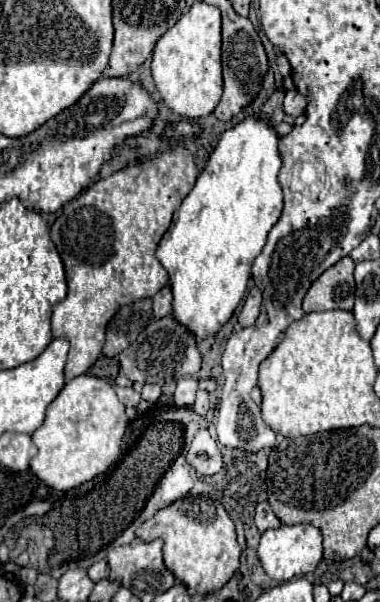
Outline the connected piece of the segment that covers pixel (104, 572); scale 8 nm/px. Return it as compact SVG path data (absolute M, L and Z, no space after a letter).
M102 559L98 563L94 563L90 569L88 569L88 577L92 581L100 581L100 579L106 579L110 575L110 567L108 567L108 561Z

